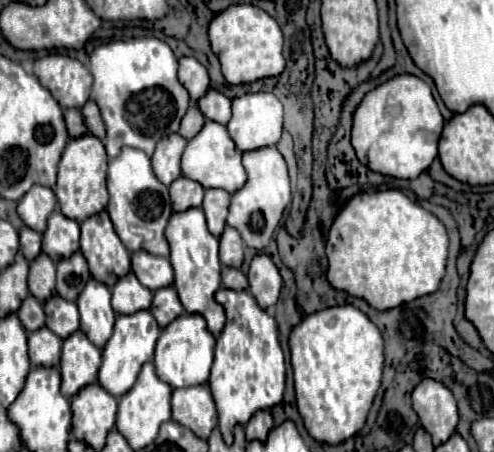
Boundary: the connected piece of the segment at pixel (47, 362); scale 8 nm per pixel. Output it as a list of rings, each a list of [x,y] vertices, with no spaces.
[[[45,326],[31,332],[29,334],[31,364],[33,366],[45,366],[45,368],[59,366],[61,346],[63,346],[63,340],[59,336],[55,336],[55,334],[51,334],[51,330],[47,330]]]

